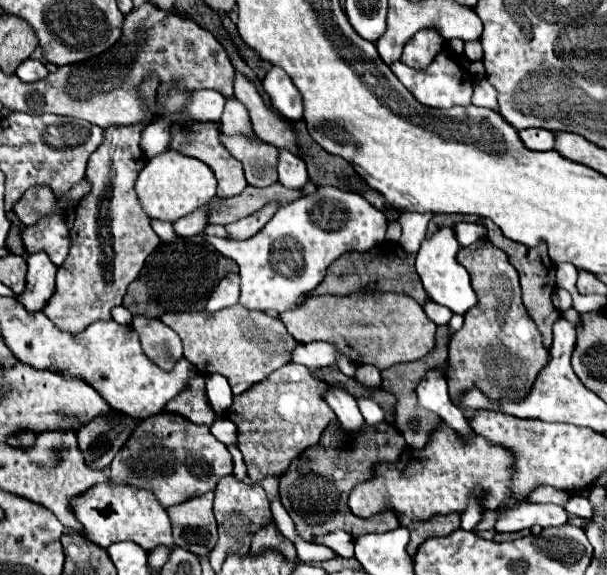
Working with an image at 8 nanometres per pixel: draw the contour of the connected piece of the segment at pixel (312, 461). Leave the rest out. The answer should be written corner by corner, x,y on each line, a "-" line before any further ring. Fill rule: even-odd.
381,423
375,431
379,431
379,441
375,441
371,453
361,453
357,447
349,449
343,445
343,431
335,427
337,431
327,429
323,439
315,445
309,447
301,457
293,461
293,465
279,477
279,493
283,507
291,515
295,529
301,539
313,543
317,537
323,537
327,533
333,533
337,529
347,531
349,535
361,537
367,533
385,533
395,527
399,527
397,517
393,511
385,509
383,513
377,513
373,519
361,519
355,517
349,511
349,493
355,489
355,485
361,485
365,481
375,479
373,467
379,463
397,463
399,457
405,451
405,439
401,433
391,425
391,423

